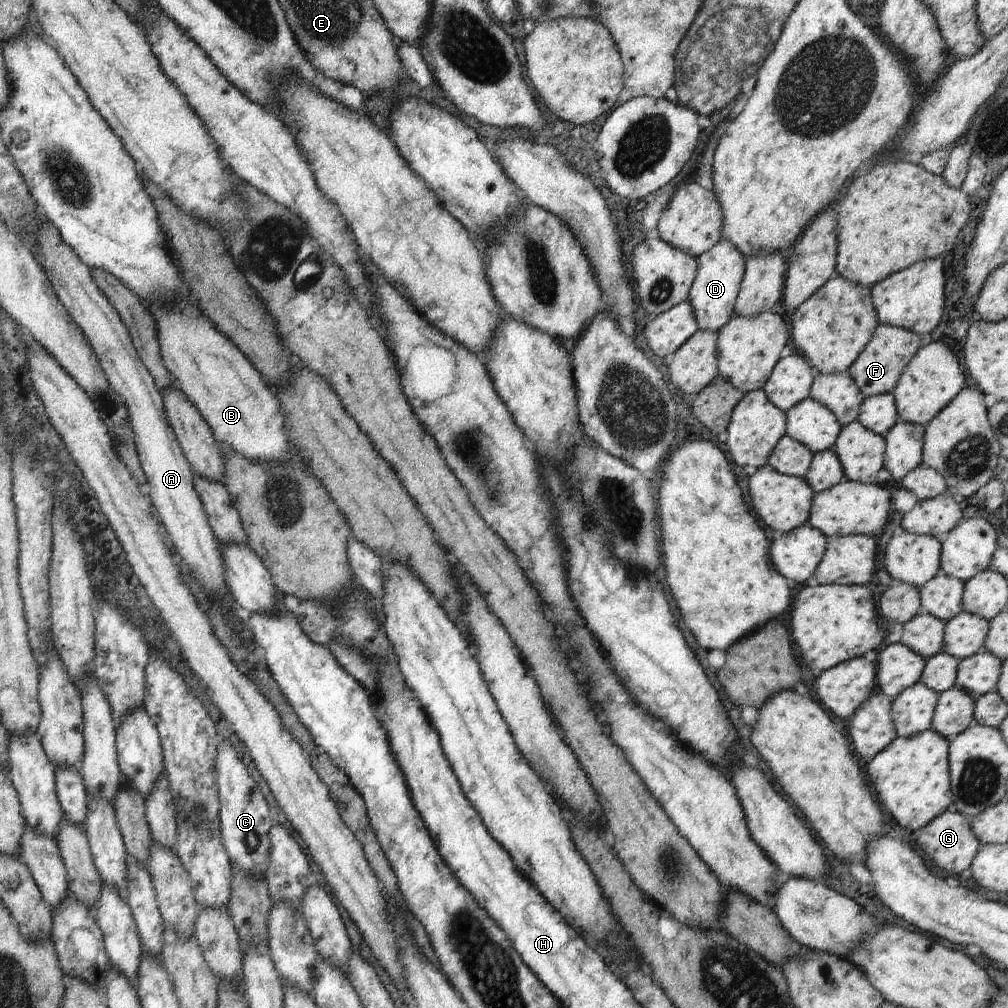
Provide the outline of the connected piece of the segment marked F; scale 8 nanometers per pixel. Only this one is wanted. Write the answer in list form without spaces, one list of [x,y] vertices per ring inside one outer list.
[[[878,325],[870,342],[847,370],[865,397],[892,393],[907,364],[920,348],[922,336],[902,327]]]

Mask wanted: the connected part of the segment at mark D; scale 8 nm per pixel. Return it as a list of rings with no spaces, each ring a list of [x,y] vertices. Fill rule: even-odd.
[[[720,239],[697,259],[696,278],[689,290],[688,302],[696,317],[697,326],[709,331],[719,331],[732,318],[735,302],[743,279],[745,258],[726,239]]]

